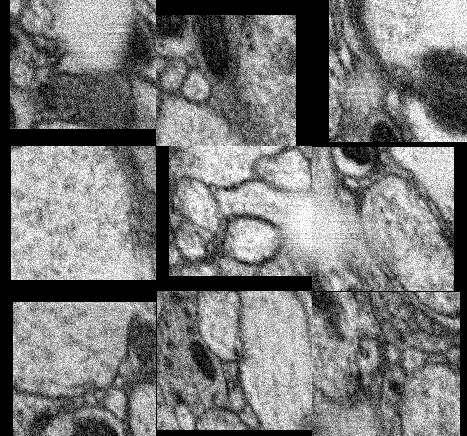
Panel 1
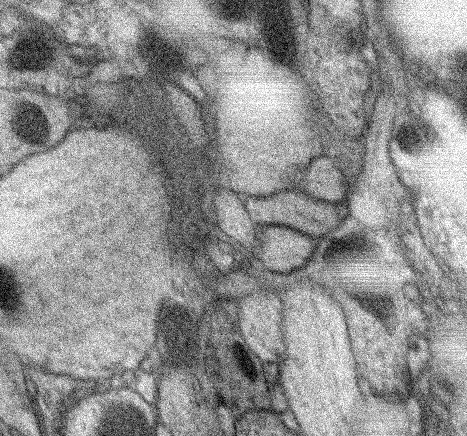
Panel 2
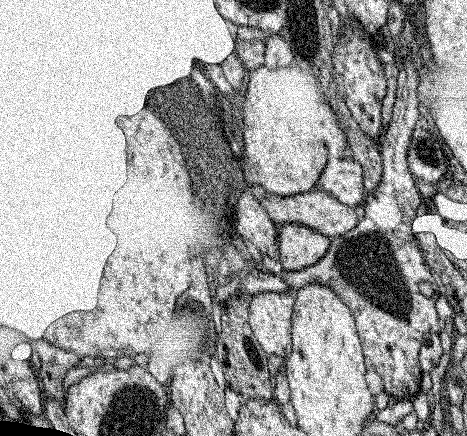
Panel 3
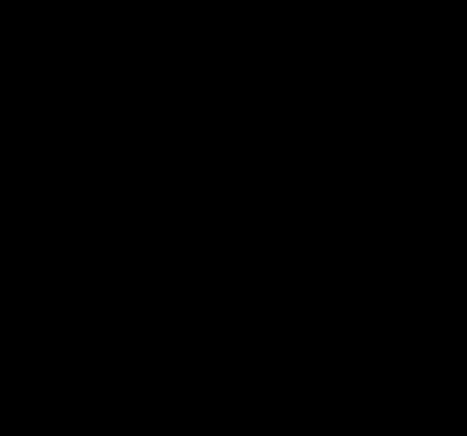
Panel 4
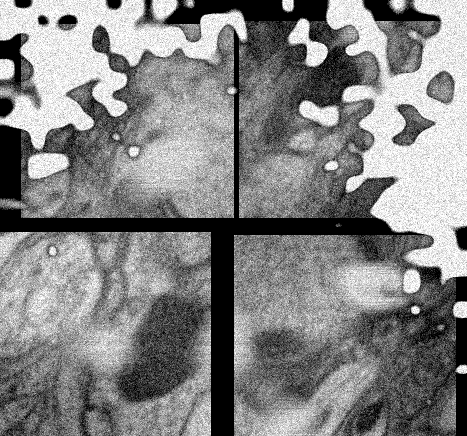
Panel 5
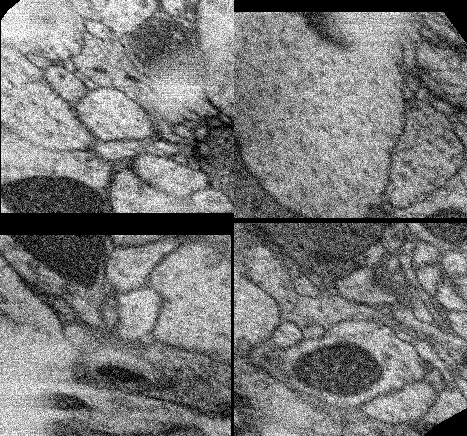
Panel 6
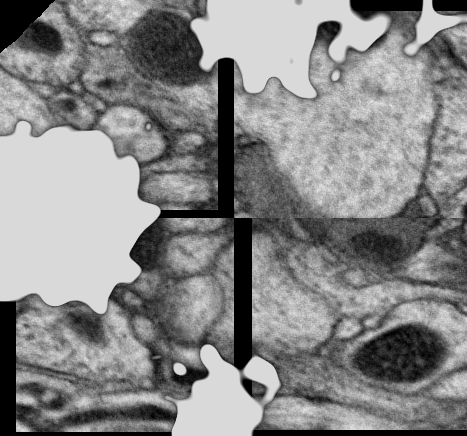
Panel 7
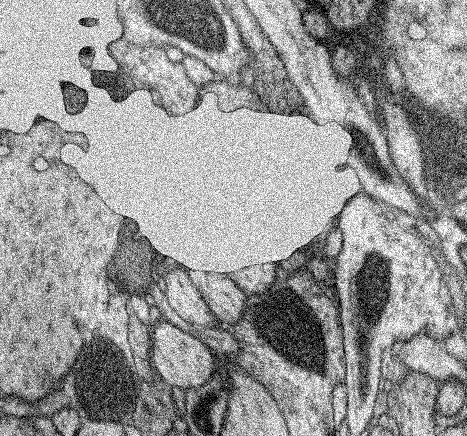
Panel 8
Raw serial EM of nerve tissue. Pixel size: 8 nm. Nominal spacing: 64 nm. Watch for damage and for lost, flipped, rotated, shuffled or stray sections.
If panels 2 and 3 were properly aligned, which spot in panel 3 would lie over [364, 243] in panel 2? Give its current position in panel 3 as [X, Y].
[376, 243]

